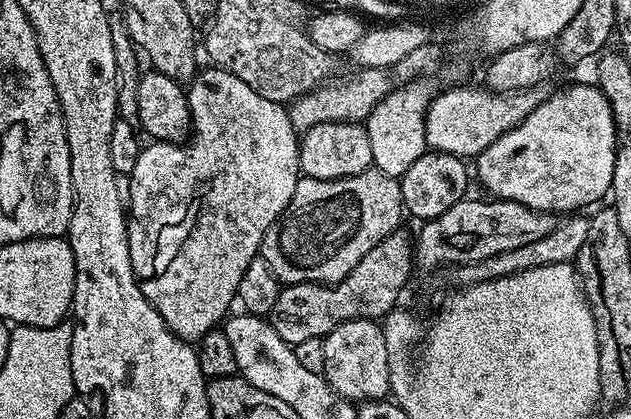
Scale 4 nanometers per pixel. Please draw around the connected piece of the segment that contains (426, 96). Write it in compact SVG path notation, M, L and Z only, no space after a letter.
M419 79L399 84L365 119L368 144L372 147L373 168L378 169L384 175L402 178L404 171L408 171L408 167L412 167L412 163L416 163L416 159L420 159L420 155L427 152L426 112L430 109L432 92L430 93L429 87L425 85L426 83L425 80Z

